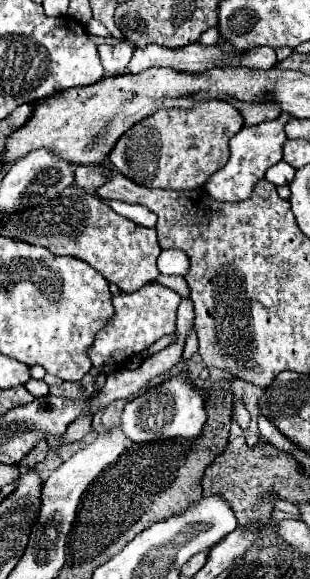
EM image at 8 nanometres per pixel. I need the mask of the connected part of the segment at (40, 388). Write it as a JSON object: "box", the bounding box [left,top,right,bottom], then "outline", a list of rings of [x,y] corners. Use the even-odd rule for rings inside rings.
{"box":[25,380,49,398],"outline":[[[29,380],[29,382],[25,384],[25,388],[27,388],[35,398],[45,396],[45,394],[49,392],[49,388],[47,388],[47,384],[45,384],[43,380]]]}

